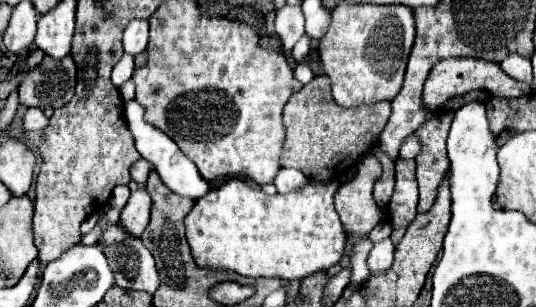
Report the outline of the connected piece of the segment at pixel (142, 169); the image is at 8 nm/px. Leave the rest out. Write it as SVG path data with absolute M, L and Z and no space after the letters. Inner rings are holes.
M139 159L133 169L131 169L131 177L139 183L139 185L145 185L147 183L147 177L151 173L151 163L145 161L145 159Z

